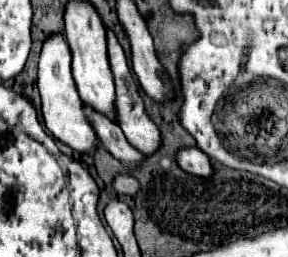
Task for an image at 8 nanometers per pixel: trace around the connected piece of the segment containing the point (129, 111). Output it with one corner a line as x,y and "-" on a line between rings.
107,28
107,52
109,52
109,64
111,64
111,72
113,72
113,80
115,80
115,120
117,120
119,128
123,130
125,138
131,142
133,148
137,148
143,154
151,154
159,148
161,136
159,136
157,126
145,114
145,106
143,106
141,96
137,94
137,86
135,86
133,74
129,70
125,52
123,52
121,44
117,42
117,36
109,28

